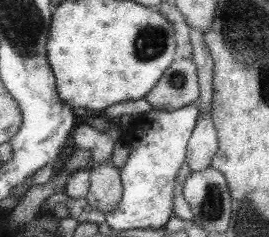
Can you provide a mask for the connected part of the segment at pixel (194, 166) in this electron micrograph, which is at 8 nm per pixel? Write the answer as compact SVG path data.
M209 111L197 117L192 135L188 139L188 155L185 164L190 172L205 170L210 166L215 151L217 151L217 134Z

